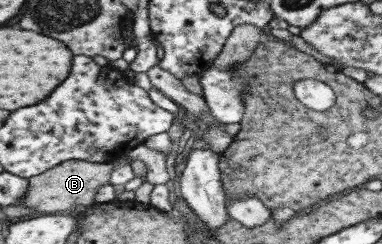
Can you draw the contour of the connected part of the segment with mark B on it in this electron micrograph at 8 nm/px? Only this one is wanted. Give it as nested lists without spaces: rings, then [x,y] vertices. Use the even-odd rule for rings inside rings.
[[[68,160],[59,163],[55,168],[27,179],[27,190],[16,205],[32,209],[36,215],[55,214],[76,205],[91,206],[99,186],[108,183],[111,168],[111,163],[107,162],[99,164]]]

